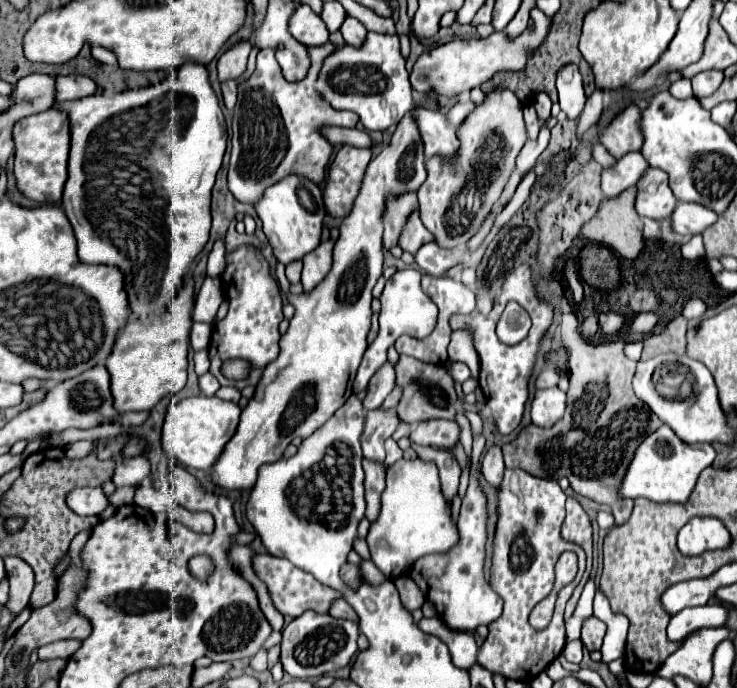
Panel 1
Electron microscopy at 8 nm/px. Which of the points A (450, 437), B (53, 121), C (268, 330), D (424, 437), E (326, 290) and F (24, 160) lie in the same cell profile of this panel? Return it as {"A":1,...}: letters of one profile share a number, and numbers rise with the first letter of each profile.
{"A":1,"B":2,"C":3,"D":1,"E":4,"F":2}

